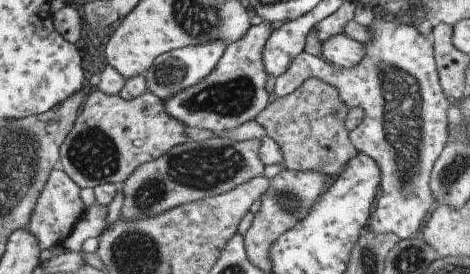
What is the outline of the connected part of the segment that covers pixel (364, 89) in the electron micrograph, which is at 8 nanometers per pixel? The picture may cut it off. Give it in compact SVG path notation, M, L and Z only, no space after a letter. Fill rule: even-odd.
M374 16L366 31L368 40L361 43L363 57L353 67L336 68L319 57L301 51L291 60L287 69L273 81L271 96L278 98L287 95L295 91L306 79L317 78L333 86L340 100L349 109L361 109L363 116L359 124L348 131L348 136L358 153L368 155L379 166L380 171L379 197L375 199L375 209L368 217L365 227L371 234L395 234L400 240L404 240L419 233L433 209L434 197L428 181L432 165L448 139L446 111L449 102L439 85L431 37L419 34L414 26L387 21L382 19L382 16Z

